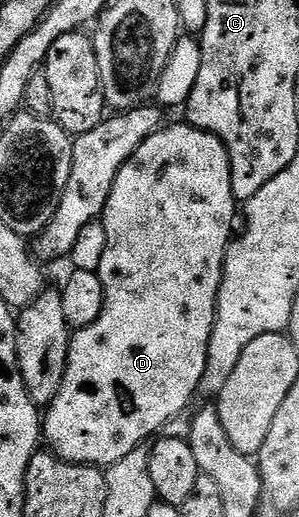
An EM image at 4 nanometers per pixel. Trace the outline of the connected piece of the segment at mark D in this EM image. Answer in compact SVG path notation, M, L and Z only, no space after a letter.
M183 120L176 126L164 125L149 135L117 172L117 180L113 180L113 192L109 192L109 200L101 219L105 228L105 256L101 256L101 268L97 273L105 288L105 304L101 308L101 316L97 316L97 320L93 320L89 328L81 328L72 333L65 380L61 380L61 388L51 405L46 407L45 417L41 422L42 437L46 445L47 442L51 445L48 447L57 457L64 458L67 462L76 462L78 466L106 468L117 464L117 460L125 460L129 452L154 439L165 424L180 417L186 411L183 409L197 398L201 376L205 376L205 360L209 356L209 336L215 323L217 296L223 279L223 261L227 248L233 241L231 229L235 226L235 209L237 203L231 187L231 161L225 144L217 136L199 130Z

